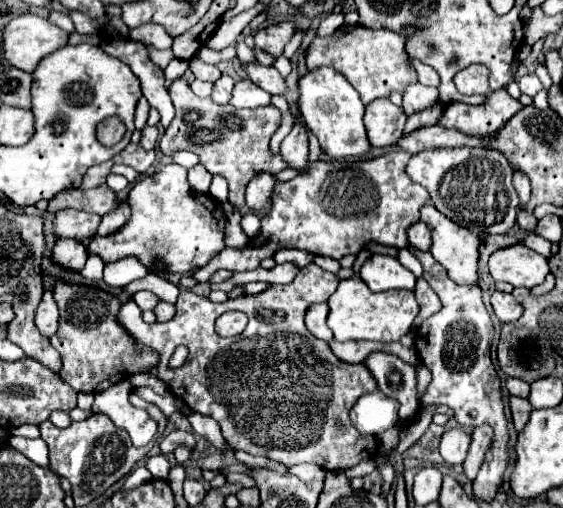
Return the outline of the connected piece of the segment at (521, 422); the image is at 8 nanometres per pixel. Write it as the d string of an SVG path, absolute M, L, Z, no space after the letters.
M511 396L511 414L513 414L513 422L517 432L521 432L525 428L525 424L529 422L529 414L531 414L533 406L529 404L527 398L515 398Z

